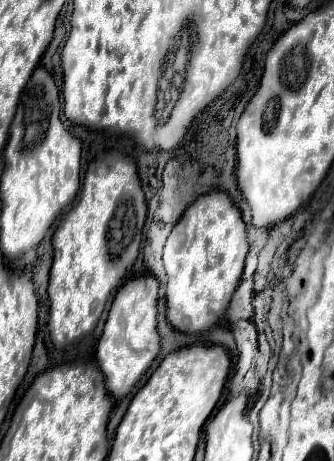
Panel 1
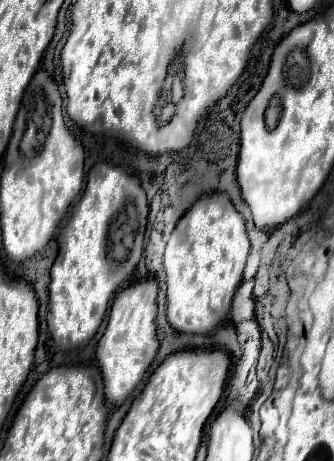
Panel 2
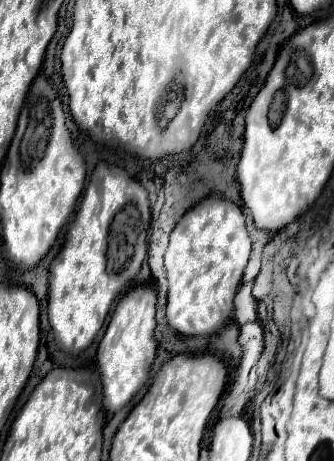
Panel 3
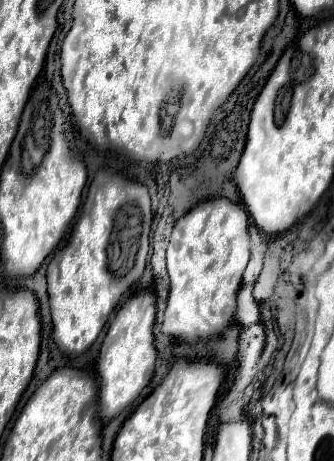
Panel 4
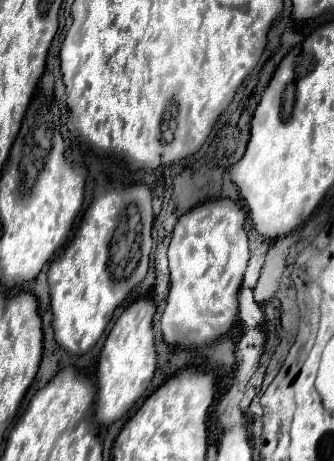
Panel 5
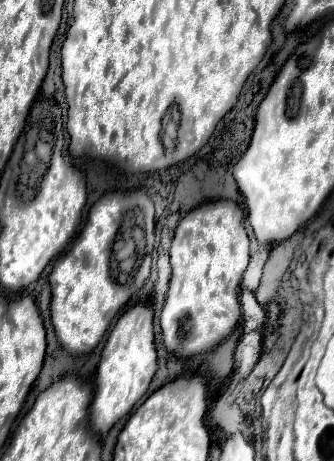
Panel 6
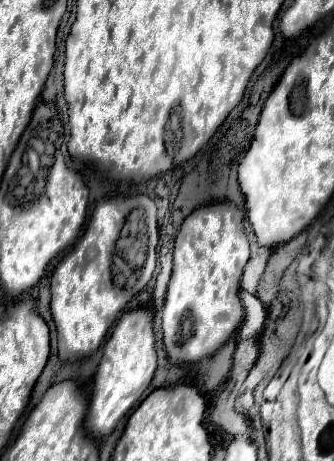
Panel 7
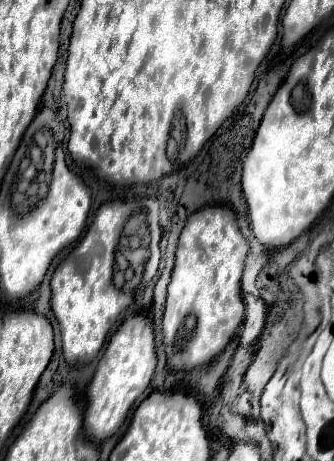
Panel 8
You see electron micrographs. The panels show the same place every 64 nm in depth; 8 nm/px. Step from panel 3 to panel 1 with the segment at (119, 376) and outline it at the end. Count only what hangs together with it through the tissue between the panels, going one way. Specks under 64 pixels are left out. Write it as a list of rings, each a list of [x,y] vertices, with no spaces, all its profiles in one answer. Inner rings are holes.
[[[154,276],[132,278],[114,296],[104,334],[96,346],[96,358],[106,376],[106,388],[116,400],[122,400],[136,386],[158,356],[160,336],[156,332],[156,302],[158,280]]]

